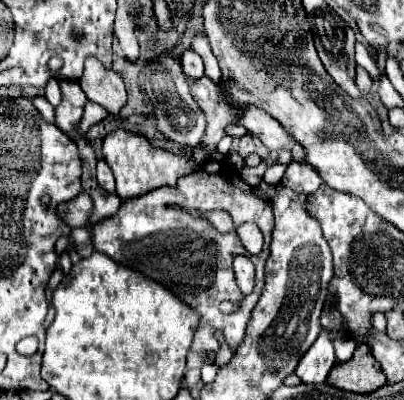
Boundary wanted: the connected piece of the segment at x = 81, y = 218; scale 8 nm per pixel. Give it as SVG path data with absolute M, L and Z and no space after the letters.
M80 193L74 201L62 203L58 207L58 215L72 227L82 227L89 222L90 215L92 215L92 197L88 193Z

